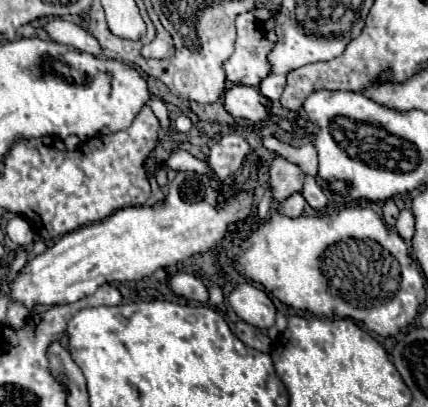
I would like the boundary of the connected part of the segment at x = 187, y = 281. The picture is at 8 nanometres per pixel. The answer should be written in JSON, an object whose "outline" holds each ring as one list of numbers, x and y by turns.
{"outline":[[177,273,171,279,171,287,175,293,191,299,191,301,199,301,199,303,207,303,209,301,209,291,205,287,205,283,195,277,195,275,187,275,187,273]]}

